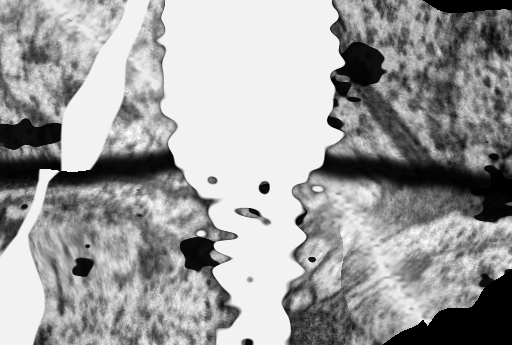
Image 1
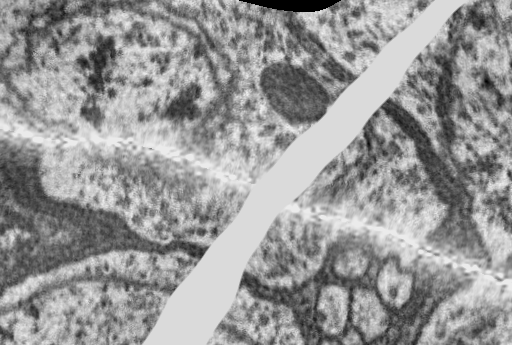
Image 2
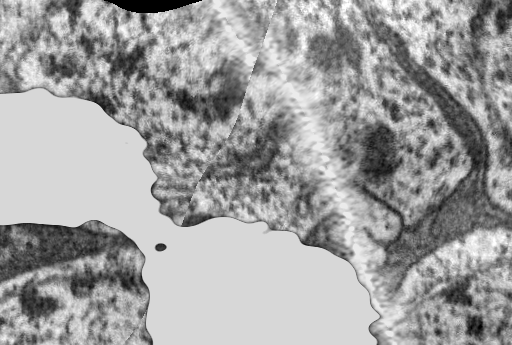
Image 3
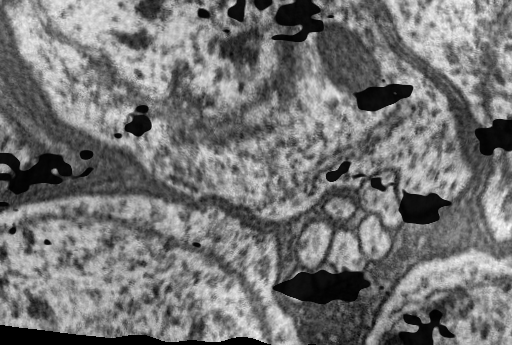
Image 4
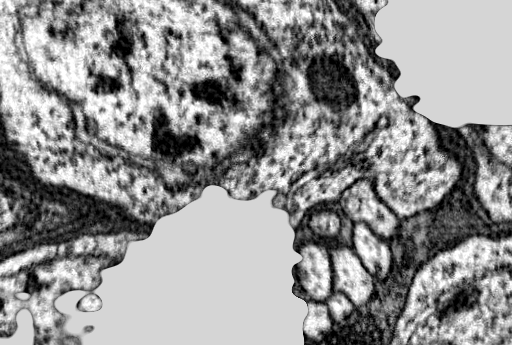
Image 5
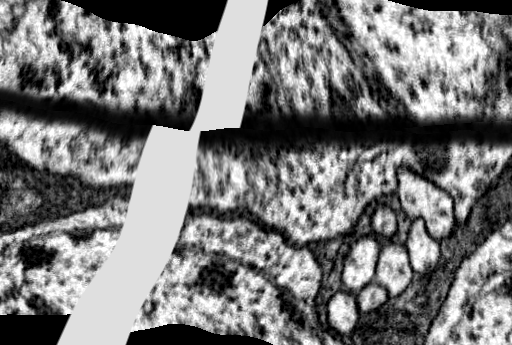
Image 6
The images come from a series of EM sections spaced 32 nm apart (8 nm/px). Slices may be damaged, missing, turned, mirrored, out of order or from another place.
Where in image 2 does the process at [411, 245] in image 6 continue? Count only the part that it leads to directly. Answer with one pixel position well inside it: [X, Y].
[397, 291]

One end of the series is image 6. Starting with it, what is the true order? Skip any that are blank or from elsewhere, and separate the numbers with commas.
6, 3, 1, 5, 4, 2

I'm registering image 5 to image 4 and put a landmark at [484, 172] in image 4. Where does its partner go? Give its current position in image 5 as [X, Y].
[466, 167]

